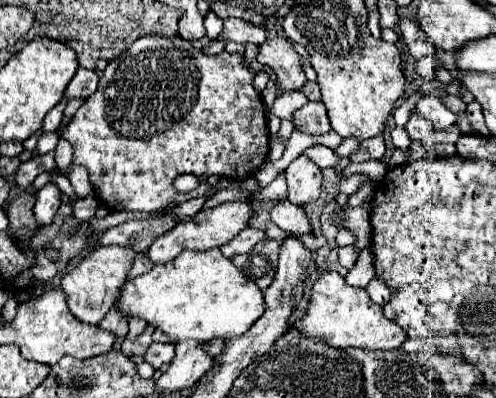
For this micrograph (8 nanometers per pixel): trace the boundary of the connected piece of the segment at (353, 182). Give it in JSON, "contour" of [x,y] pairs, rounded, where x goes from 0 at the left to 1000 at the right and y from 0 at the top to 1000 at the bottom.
{"contour":[[[708,440],[708,445],[683,450],[683,455],[679,455],[679,475],[683,475],[683,485],[712,490],[712,485],[724,475],[724,465],[728,465],[728,460],[736,460],[736,455],[744,455],[744,450],[740,450],[740,445],[732,445],[732,440]]]}

